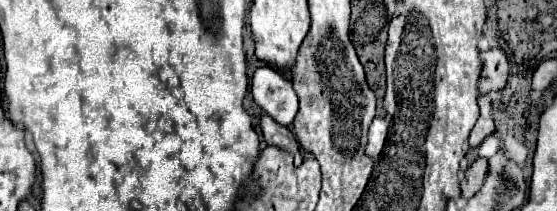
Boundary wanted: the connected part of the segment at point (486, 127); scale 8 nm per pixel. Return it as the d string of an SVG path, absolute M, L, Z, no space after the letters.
M488 94L480 96L478 104L480 104L480 118L478 118L476 126L472 128L472 134L470 134L470 140L468 140L472 148L478 148L482 144L482 140L494 132L494 118L490 114L490 110L492 110L490 108L490 96Z

